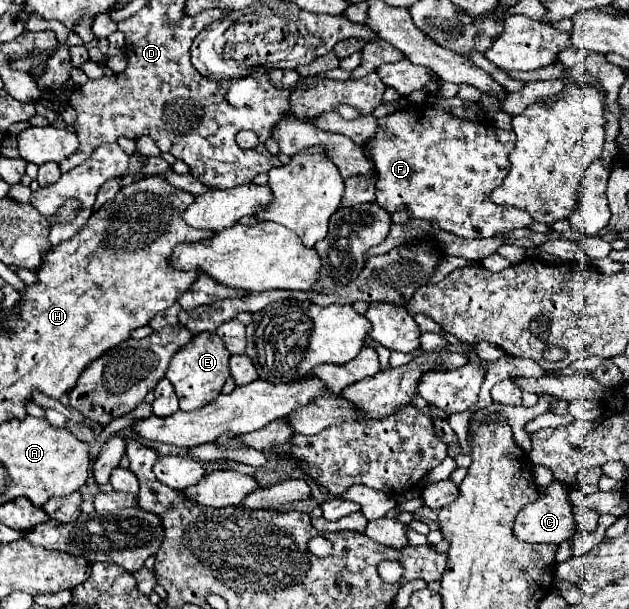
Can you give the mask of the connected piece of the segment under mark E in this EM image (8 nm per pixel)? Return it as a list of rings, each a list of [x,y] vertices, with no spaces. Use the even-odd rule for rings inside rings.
[[[198,333],[190,343],[178,349],[178,353],[172,357],[168,369],[166,369],[166,379],[172,383],[178,399],[180,399],[180,409],[182,411],[194,411],[216,399],[222,391],[222,385],[230,377],[228,373],[228,359],[230,353],[226,351],[222,339],[218,339],[216,333]]]

